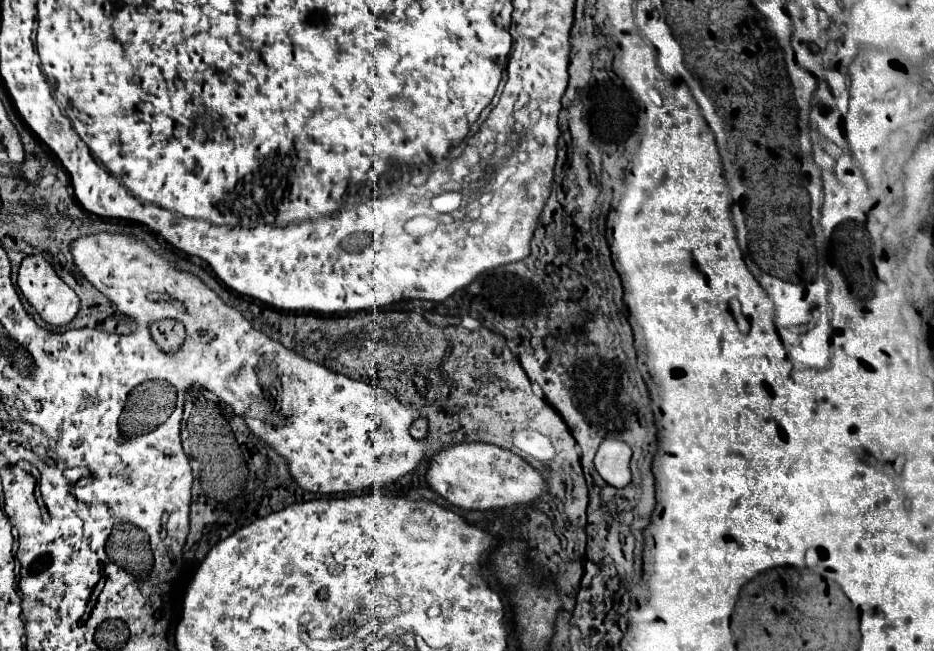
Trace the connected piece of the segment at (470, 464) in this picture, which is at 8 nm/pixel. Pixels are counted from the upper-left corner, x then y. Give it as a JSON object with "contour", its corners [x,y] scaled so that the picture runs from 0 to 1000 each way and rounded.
{"contour":[[[489,682],[464,700],[457,722],[459,747],[479,771],[495,783],[526,783],[566,774],[586,756],[584,731],[547,691],[528,682]]]}

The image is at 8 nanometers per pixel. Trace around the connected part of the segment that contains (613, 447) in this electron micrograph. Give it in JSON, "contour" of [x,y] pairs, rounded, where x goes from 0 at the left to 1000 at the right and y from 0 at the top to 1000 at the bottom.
{"contour":[[[646,676],[637,700],[637,719],[656,750],[669,750],[676,740],[676,688],[663,676]]]}

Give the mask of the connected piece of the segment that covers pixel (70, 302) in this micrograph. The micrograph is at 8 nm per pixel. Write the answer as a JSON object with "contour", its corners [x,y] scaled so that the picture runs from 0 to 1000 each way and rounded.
{"contour":[[[31,390],[31,393],[25,396],[25,402],[20,409],[18,436],[20,436],[22,449],[25,449],[25,455],[31,461],[31,467],[52,498],[67,501],[67,498],[72,498],[74,492],[80,488],[80,482],[85,476],[85,458],[82,458],[82,452],[61,424],[59,412],[44,390]]]}

